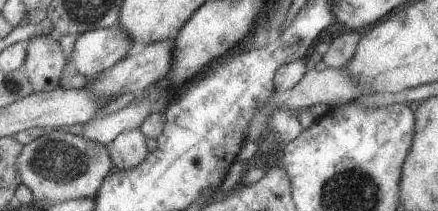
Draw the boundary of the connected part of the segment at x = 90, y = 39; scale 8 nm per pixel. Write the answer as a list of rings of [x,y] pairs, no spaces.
[[[118,24],[93,29],[76,35],[70,61],[80,75],[94,78],[129,54],[129,48],[130,40]]]

